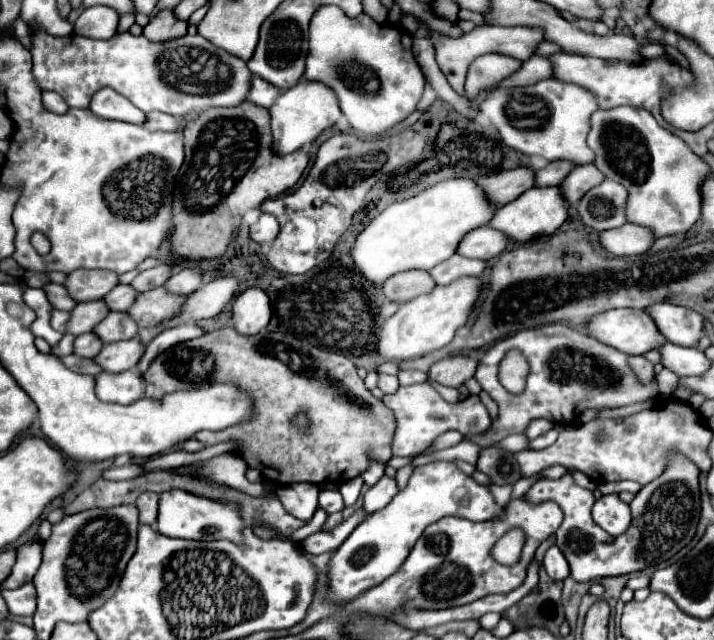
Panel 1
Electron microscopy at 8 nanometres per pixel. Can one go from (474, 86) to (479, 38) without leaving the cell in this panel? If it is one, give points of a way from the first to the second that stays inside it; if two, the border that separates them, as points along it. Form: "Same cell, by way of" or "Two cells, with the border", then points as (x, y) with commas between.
Two cells, with the border (465, 97), (464, 85), (467, 70), (479, 56), (490, 53), (506, 54), (523, 61)

